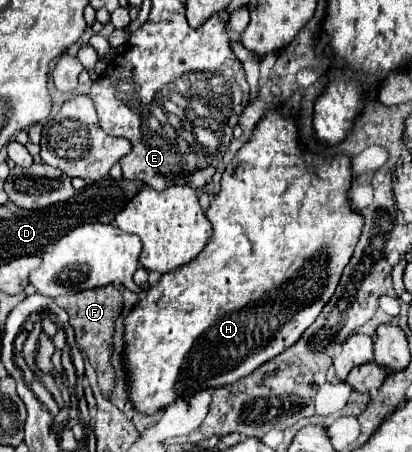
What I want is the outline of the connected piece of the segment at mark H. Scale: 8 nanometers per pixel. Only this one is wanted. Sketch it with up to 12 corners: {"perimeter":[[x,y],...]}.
{"perimeter":[[267,109],[209,247],[125,317],[155,413],[299,341],[363,217]]}

